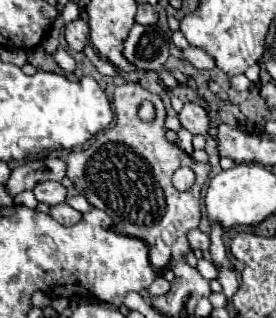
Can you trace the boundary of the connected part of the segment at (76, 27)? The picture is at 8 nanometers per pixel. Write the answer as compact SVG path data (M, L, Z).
M76 18L74 22L66 24L64 36L66 36L66 42L72 50L82 52L86 48L86 42L88 42L88 24L82 18Z

